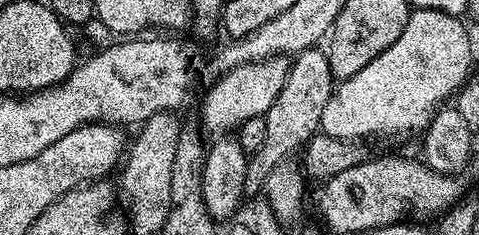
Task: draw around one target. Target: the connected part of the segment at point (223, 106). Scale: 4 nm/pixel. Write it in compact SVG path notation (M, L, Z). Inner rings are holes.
M271 57L240 65L234 71L227 71L226 74L215 78L206 100L202 103L201 126L207 132L210 130L214 137L222 137L233 132L244 121L248 121L248 117L265 115L272 101L276 101L280 89L284 89L287 70L288 63L285 58Z

